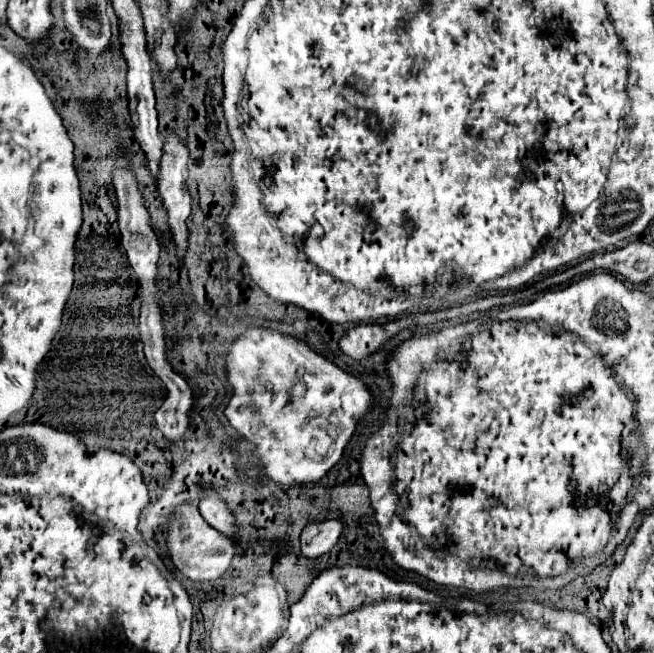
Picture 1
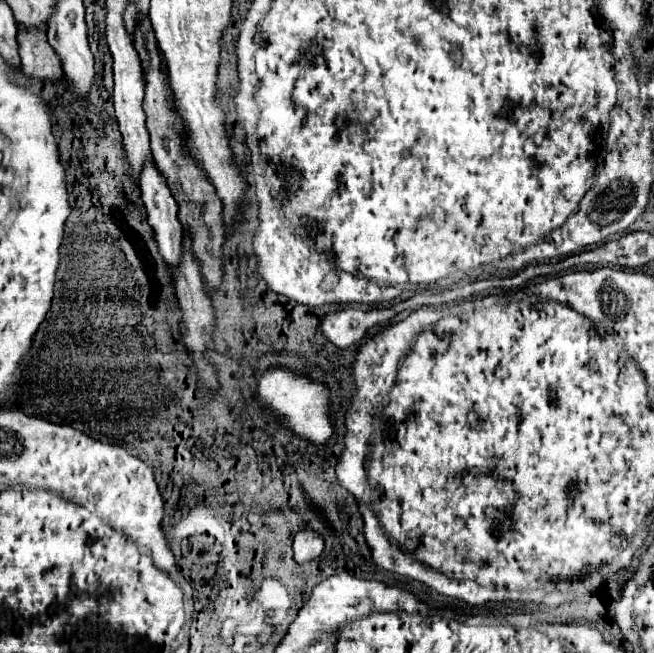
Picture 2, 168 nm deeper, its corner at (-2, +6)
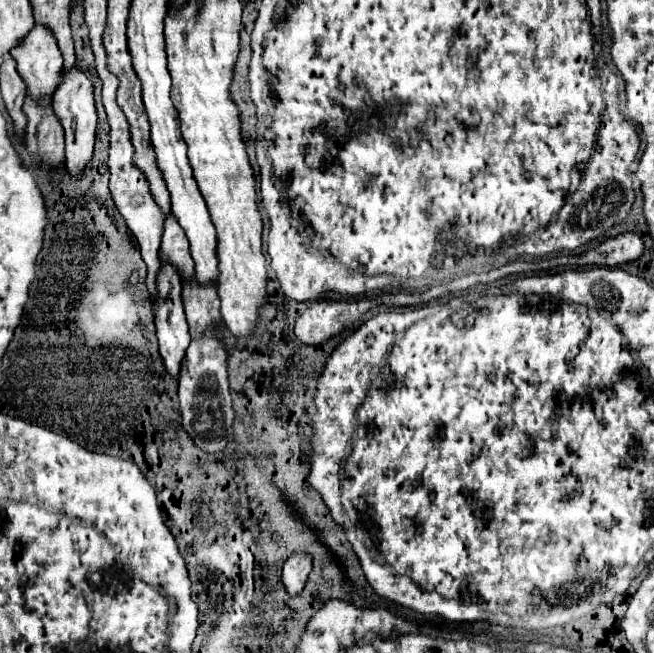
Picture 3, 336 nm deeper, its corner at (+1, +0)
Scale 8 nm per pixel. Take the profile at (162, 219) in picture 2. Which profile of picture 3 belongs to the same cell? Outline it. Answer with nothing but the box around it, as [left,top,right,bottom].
[156,263,190,379]

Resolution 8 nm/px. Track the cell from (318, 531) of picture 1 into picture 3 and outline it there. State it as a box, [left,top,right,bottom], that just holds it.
[282,553,312,595]

